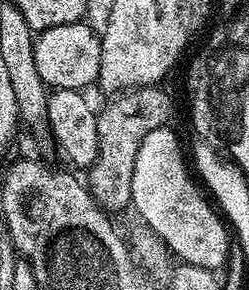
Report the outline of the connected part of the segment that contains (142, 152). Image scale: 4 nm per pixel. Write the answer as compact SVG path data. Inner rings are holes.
M166 125L151 129L151 133L143 137L143 145L139 145L139 157L135 157L135 177L131 177L131 207L141 214L145 222L142 224L166 248L170 247L178 255L176 258L180 262L217 271L224 268L229 259L231 235L226 220L215 210L206 192L197 183L198 188L193 184L195 179L190 164L185 164L187 155L181 152L181 139L171 128Z

